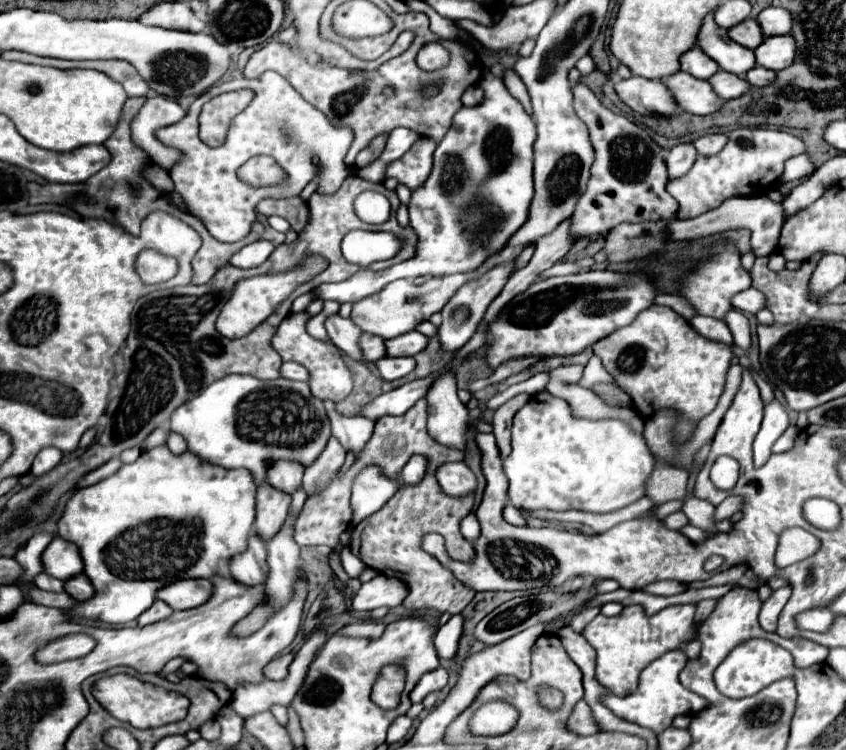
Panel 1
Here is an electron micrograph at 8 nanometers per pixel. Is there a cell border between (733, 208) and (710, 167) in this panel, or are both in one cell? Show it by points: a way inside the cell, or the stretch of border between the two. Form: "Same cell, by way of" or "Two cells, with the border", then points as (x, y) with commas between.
Two cells, with the border (676, 217), (683, 220), (698, 218), (698, 215), (703, 215), (708, 211), (712, 211), (712, 209), (718, 208), (724, 201), (732, 197), (765, 194)

